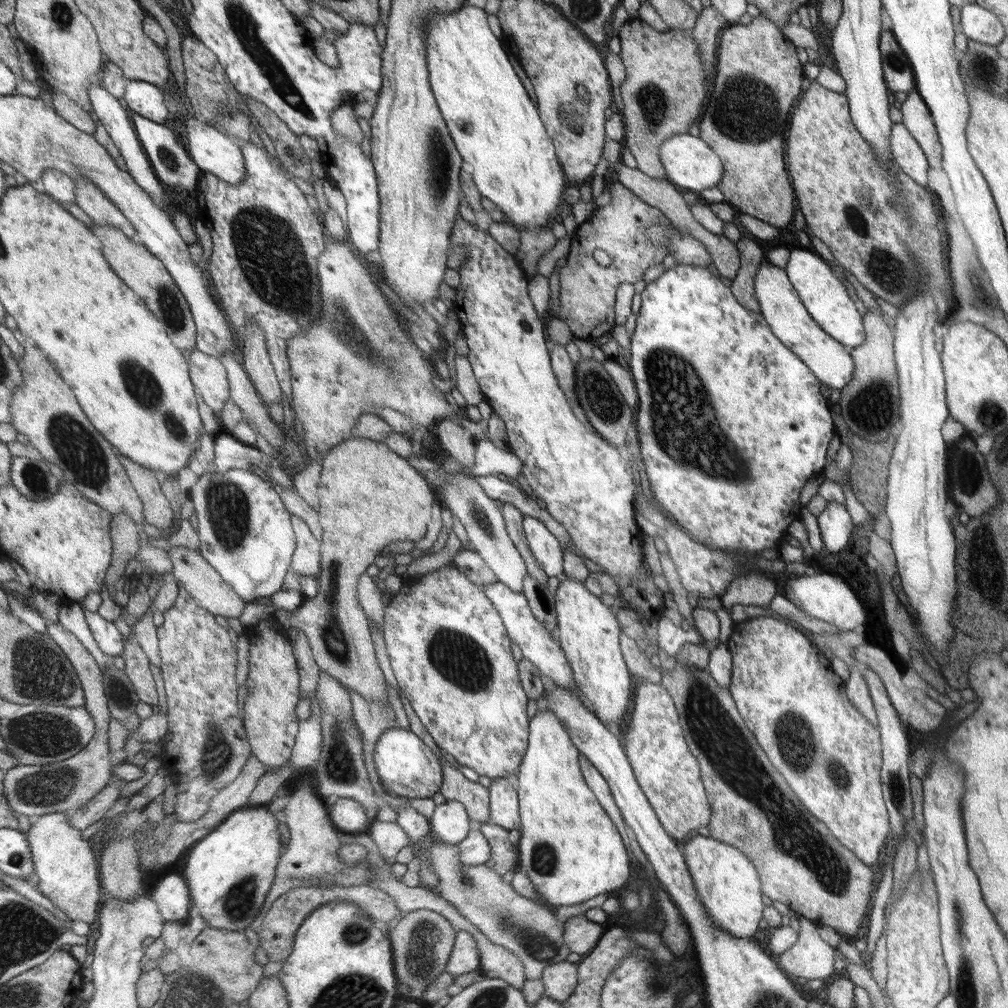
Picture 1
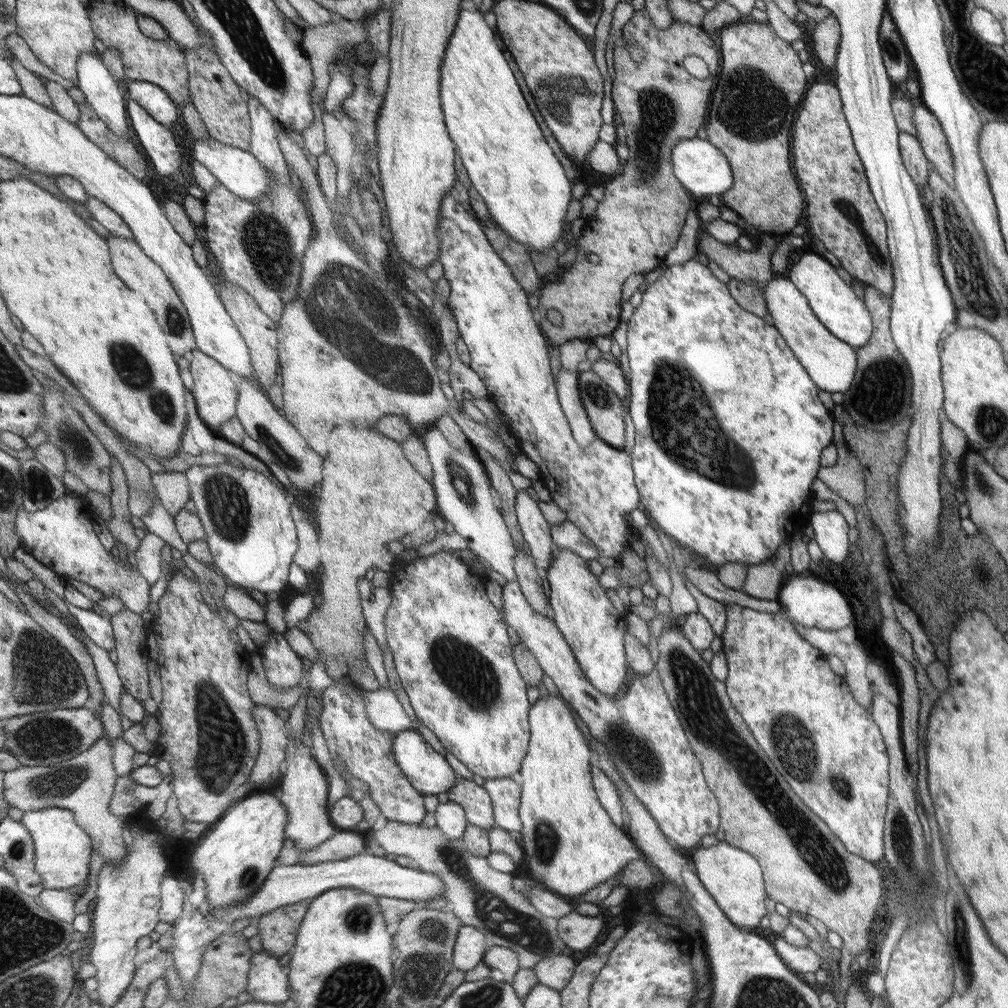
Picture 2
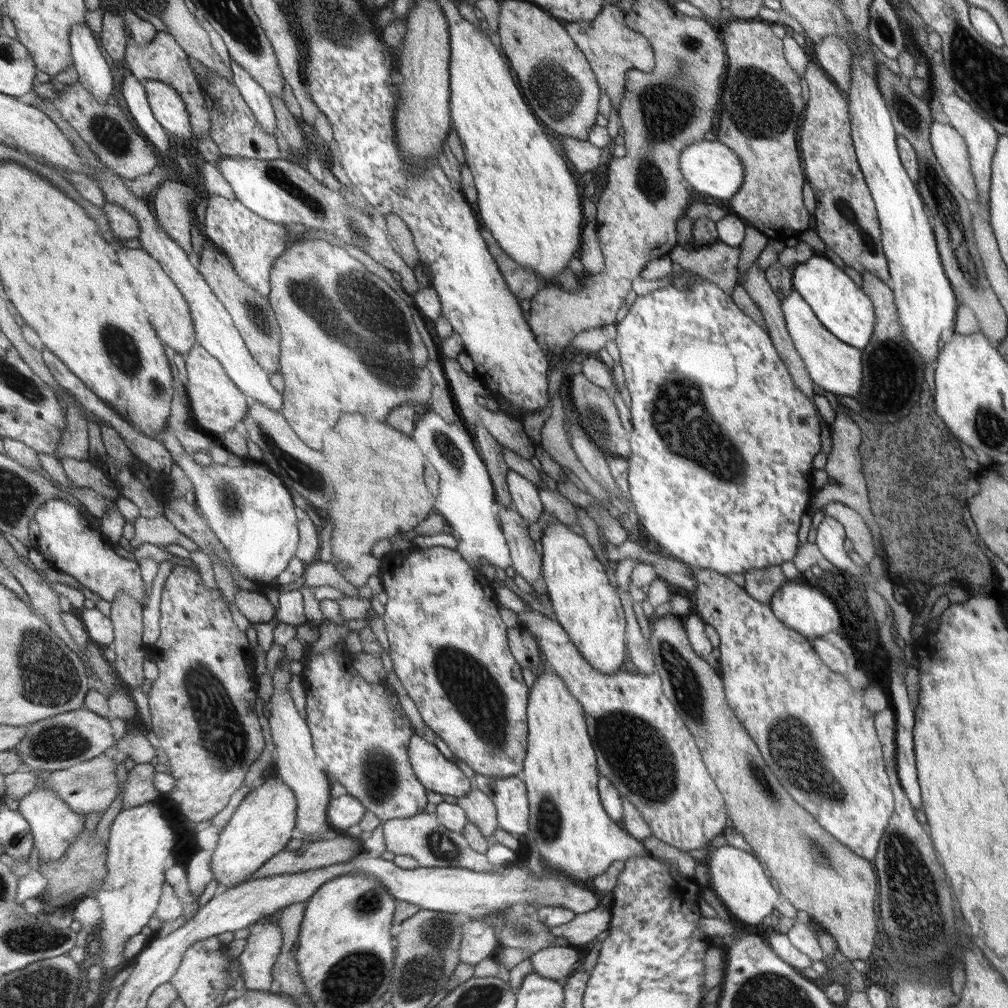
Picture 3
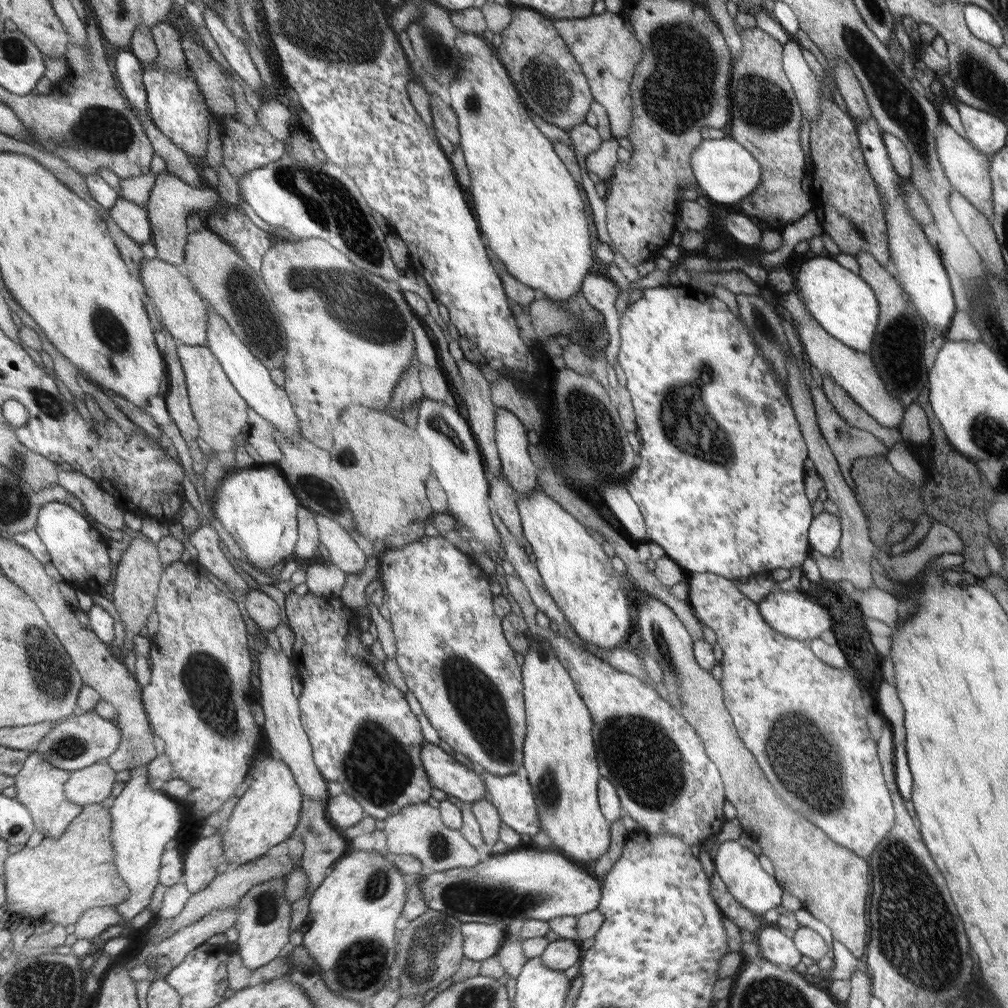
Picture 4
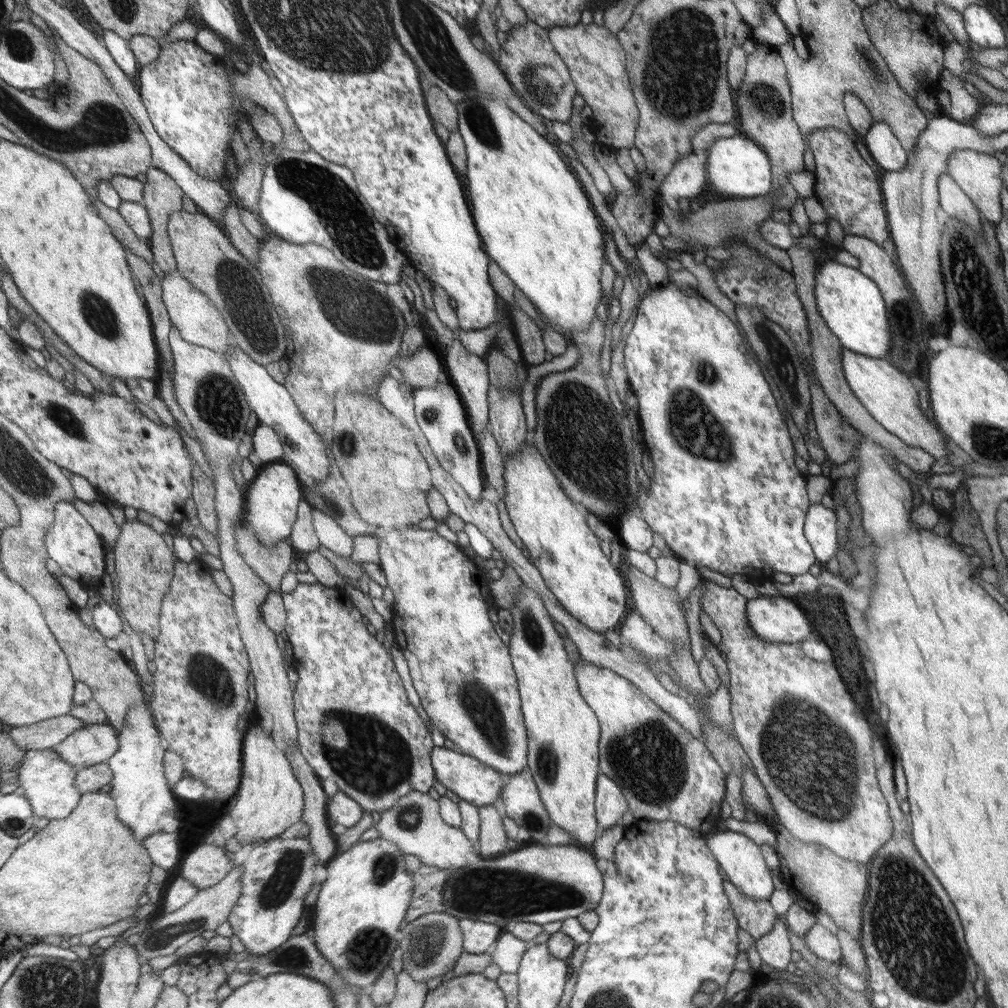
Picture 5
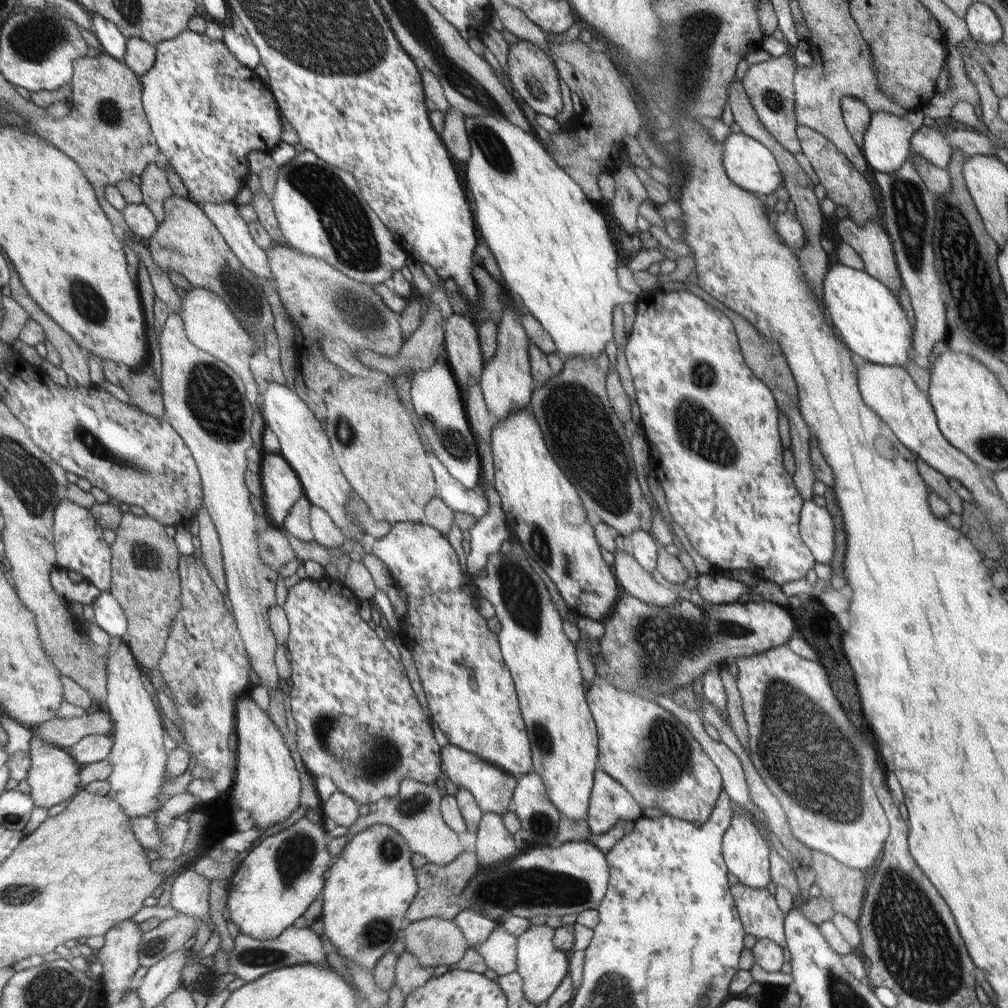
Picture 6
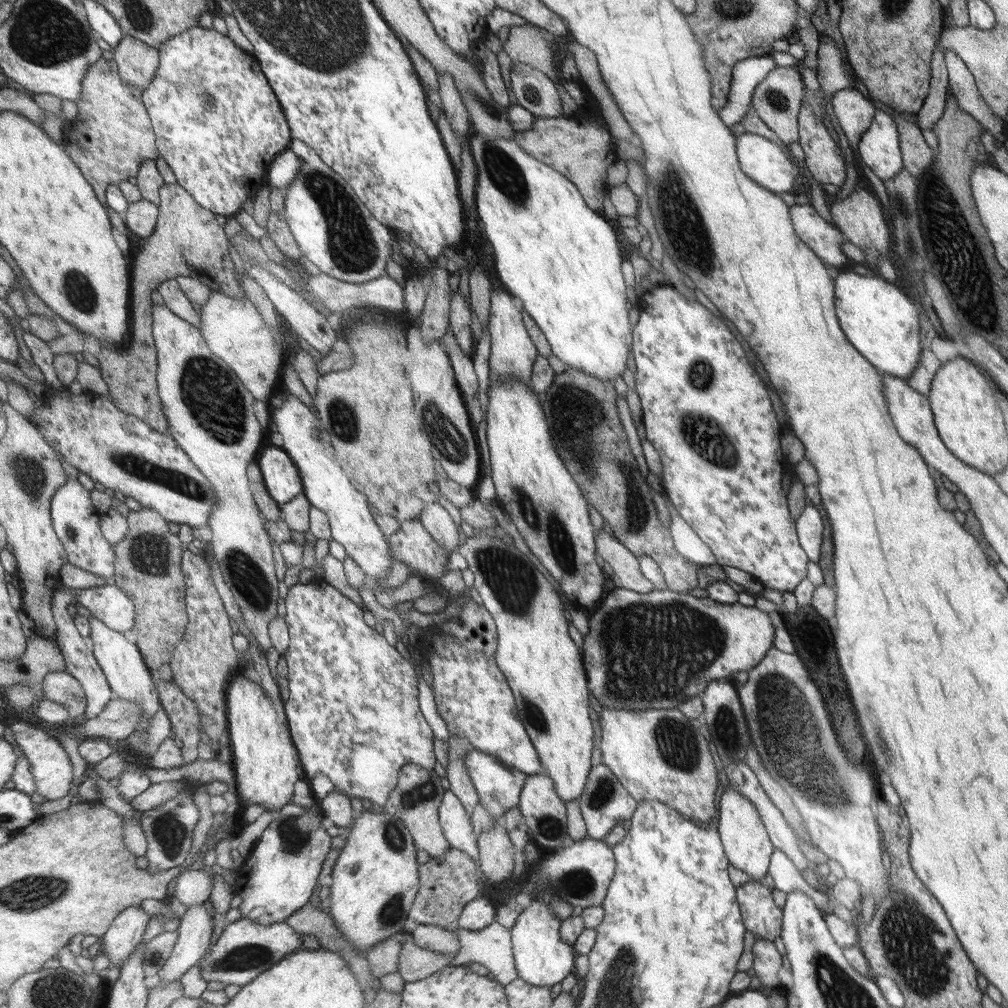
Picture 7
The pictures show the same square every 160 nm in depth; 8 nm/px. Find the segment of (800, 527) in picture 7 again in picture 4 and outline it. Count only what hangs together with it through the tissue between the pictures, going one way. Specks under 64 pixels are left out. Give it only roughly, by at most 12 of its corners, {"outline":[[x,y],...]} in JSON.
{"outline":[[815,516],[807,534],[812,550],[833,557],[842,536],[837,517]]}

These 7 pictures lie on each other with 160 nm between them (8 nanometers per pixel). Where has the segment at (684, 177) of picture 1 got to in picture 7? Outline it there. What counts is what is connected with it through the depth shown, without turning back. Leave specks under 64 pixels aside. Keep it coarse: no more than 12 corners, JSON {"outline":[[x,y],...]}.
{"outline":[[744,132],[740,169],[759,186],[791,192],[797,170],[777,143]]}

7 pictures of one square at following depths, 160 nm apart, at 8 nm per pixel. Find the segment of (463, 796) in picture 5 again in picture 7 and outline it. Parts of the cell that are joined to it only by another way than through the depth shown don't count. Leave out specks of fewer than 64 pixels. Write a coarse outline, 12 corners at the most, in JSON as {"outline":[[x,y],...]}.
{"outline":[[473,748],[463,766],[487,814],[518,807],[522,772]]}

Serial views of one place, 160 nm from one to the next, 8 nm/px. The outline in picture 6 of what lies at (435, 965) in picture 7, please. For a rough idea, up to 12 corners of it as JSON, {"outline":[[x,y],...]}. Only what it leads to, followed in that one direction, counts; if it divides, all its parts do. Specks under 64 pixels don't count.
{"outline":[[404,951],[396,959],[394,984],[405,996],[434,974]]}

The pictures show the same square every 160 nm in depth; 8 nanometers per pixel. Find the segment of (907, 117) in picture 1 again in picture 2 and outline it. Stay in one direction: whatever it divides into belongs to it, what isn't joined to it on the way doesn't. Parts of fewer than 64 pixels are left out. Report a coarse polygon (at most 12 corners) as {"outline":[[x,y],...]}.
{"outline":[[917,101],[914,136],[954,187],[952,150],[938,119]]}

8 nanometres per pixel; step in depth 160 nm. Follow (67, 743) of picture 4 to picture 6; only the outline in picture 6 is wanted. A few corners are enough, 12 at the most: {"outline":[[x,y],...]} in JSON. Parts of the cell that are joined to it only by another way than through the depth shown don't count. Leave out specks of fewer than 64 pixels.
{"outline":[[92,734],[71,746],[69,754],[83,767],[112,753],[107,734]]}

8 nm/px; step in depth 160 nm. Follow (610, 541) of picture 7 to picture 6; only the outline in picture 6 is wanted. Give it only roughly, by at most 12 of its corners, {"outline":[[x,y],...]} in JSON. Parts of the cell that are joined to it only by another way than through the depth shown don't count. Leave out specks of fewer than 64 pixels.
{"outline":[[615,549],[613,571],[627,595],[668,607],[696,588],[689,577],[675,593],[659,585],[626,551]]}

